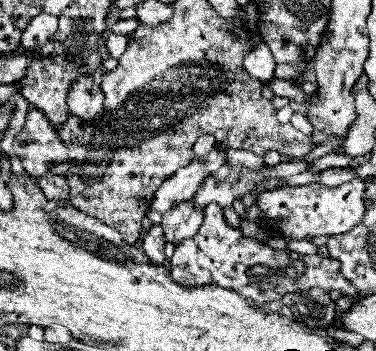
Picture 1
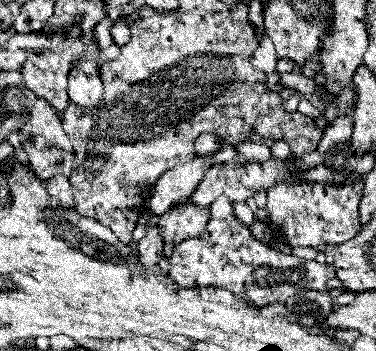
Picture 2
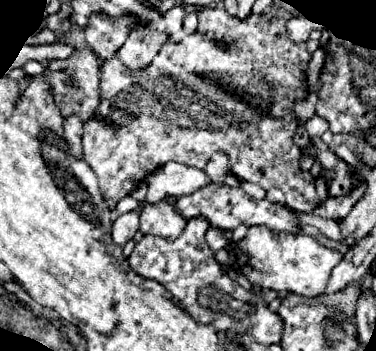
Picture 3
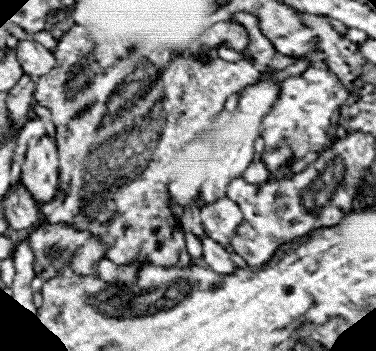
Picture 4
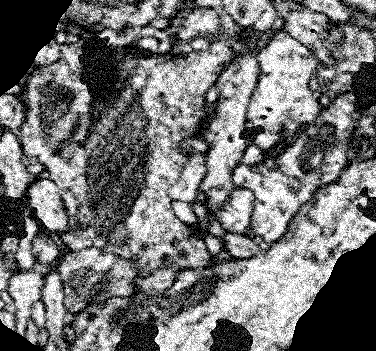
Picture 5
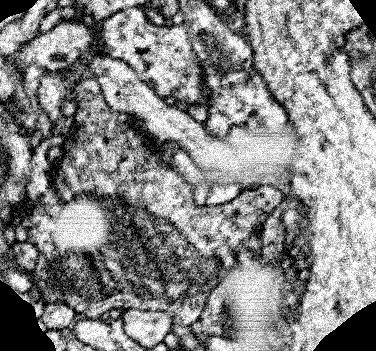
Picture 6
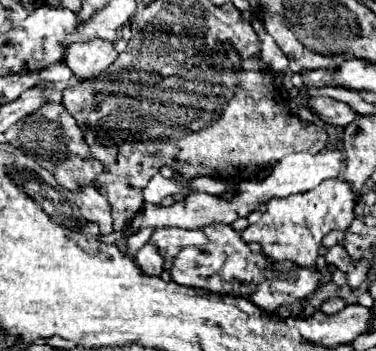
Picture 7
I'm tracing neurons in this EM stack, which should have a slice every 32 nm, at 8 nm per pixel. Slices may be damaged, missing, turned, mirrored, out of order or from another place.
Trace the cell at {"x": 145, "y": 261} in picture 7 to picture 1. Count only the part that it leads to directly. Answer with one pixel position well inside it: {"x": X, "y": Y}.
{"x": 154, "y": 246}

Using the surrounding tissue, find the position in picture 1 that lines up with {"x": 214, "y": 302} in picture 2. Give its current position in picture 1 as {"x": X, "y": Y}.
{"x": 211, "y": 298}

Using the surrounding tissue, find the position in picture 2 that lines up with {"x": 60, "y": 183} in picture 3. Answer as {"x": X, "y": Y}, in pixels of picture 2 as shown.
{"x": 73, "y": 244}

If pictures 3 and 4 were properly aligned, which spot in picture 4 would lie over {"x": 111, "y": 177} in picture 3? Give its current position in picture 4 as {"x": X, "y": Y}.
{"x": 163, "y": 245}

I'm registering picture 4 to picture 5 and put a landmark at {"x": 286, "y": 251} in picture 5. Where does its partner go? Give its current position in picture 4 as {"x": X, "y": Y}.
{"x": 265, "y": 277}

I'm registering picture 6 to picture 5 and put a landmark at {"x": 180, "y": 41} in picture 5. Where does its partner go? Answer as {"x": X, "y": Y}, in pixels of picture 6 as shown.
{"x": 61, "y": 123}

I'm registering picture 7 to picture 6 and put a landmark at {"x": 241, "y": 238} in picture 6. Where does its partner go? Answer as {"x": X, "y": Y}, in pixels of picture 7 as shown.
{"x": 107, "y": 176}

